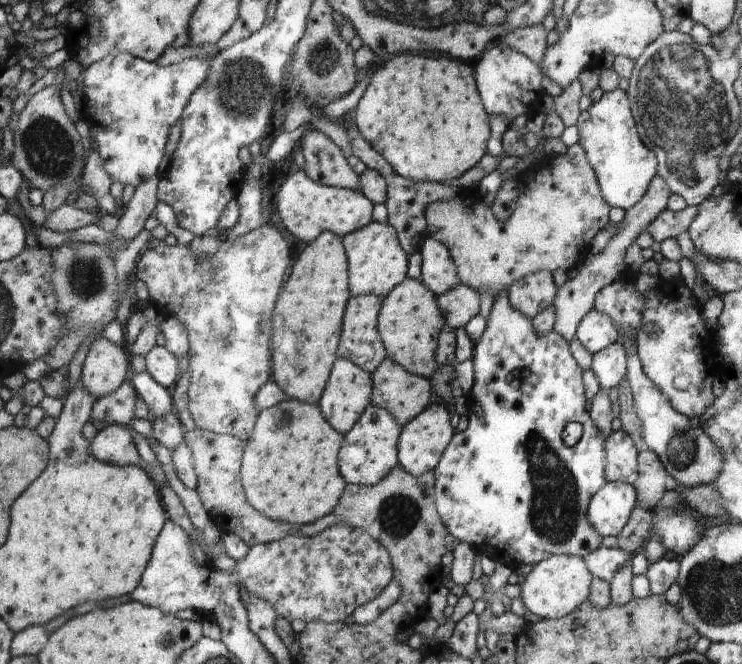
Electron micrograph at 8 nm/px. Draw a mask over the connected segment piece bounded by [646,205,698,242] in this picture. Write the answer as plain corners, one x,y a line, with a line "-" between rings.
686,206
678,212
667,209
655,219
647,228
646,233
656,242
662,242
666,238
676,238
686,230
689,230
692,220
698,216
697,206

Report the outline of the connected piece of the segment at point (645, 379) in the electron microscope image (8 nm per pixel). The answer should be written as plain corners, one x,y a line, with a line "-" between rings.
623,338
621,342
627,349
627,376
632,389
636,414
642,422
642,440
648,449
660,458
666,472
675,478
679,486
696,488
714,484
723,472
723,454
715,441
700,426
692,428
690,419
677,410
655,381
644,372
642,361
636,352
635,341

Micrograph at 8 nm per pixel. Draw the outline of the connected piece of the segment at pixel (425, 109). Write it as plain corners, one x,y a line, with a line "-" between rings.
402,53
394,56
370,78
356,106
356,128
362,138
386,159
396,174
414,182
454,183
482,160
490,138
487,109
478,94
477,82
474,80
474,67
470,68
468,64
448,55

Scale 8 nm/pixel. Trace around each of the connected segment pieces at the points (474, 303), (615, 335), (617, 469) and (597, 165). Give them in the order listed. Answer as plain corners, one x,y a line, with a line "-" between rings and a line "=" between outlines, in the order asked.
464,284
438,297
439,308
447,317
447,325
453,329
464,326
480,312
479,292
=
592,308
579,324
575,338
594,355
620,340
620,336
621,333
615,321
610,316
598,312
596,308
=
619,429
611,431
606,437
607,481
622,481
636,486
638,480
637,456
638,451
634,446
634,440
=
618,87
604,93
600,100
579,114
577,127
579,143
583,145
587,160
598,174
599,187
607,203
625,211
634,207
657,175
658,161
656,155
640,140
627,92

